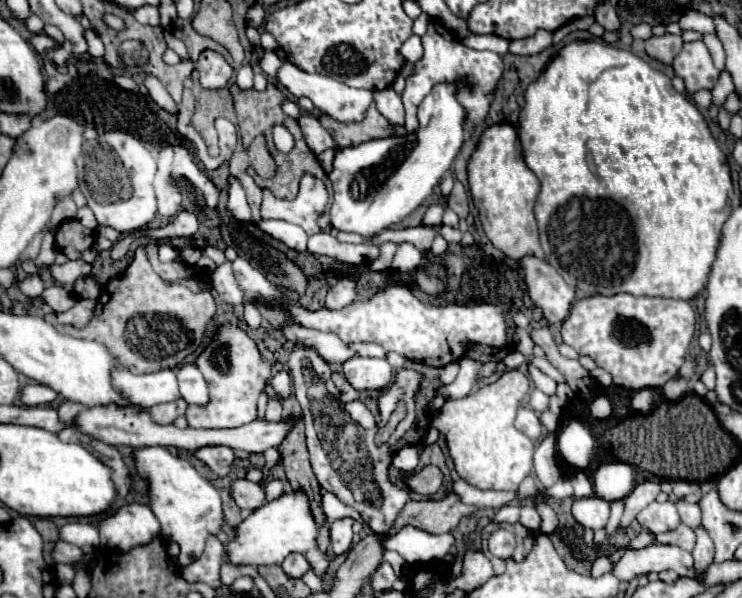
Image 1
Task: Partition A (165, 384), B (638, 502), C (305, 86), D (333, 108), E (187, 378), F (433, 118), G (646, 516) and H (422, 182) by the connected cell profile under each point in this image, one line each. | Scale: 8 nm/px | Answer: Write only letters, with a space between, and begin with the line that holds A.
A
B
C D
E
F H
G

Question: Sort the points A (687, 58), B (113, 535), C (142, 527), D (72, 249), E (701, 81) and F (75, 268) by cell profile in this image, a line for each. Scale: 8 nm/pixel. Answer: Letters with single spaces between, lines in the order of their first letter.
A E
B C
D
F

